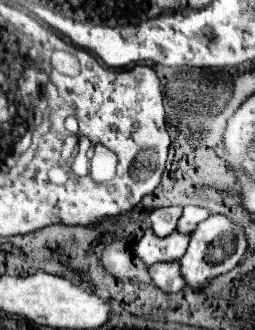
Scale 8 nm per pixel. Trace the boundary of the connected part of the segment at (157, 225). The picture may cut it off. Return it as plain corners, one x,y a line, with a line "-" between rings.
162,207
150,213
150,227
156,237
168,237
176,229
176,219
182,207

